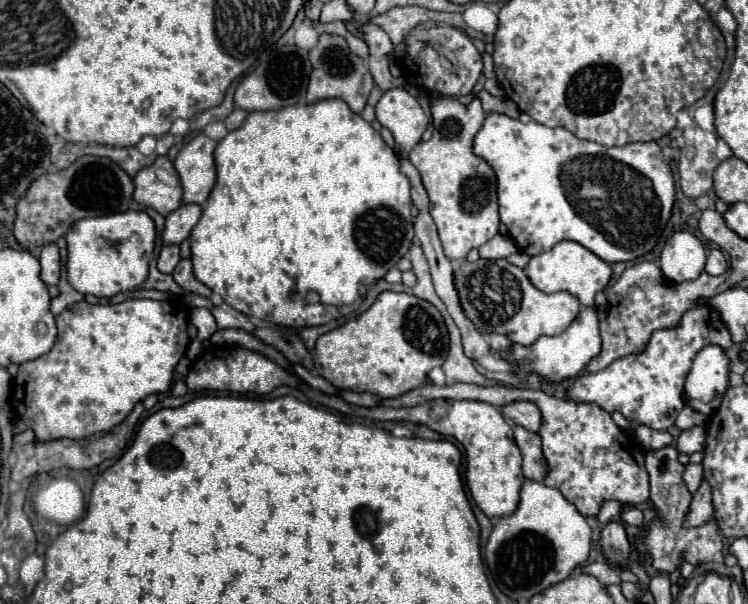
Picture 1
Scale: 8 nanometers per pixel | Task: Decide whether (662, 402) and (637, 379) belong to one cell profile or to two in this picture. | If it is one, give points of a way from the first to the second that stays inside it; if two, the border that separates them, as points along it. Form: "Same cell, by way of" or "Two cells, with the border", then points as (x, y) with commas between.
Same cell, by way of (661, 393)

